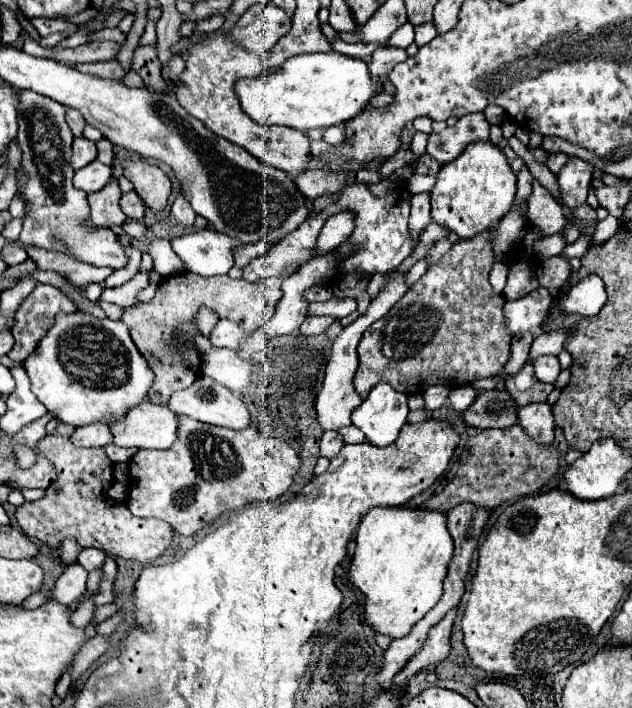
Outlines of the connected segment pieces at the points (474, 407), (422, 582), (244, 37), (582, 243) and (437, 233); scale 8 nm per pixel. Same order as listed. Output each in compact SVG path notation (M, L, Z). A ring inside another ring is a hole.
M507 389L479 391L477 399L463 411L463 421L477 429L505 429L517 423L517 409Z
M405 505L371 509L359 525L357 549L349 569L349 579L367 595L367 623L393 639L405 637L441 599L451 559L453 539L447 529L447 513Z
M267 3L249 7L237 25L231 29L231 35L237 37L237 43L255 53L269 53L269 49L291 29L291 13Z
M581 235L575 243L571 243L571 245L567 245L565 249L563 249L563 253L567 255L567 258L579 258L585 257L587 255L587 251L589 251L589 247L593 245L593 241L591 241L591 237L589 235Z
M431 223L423 233L421 233L421 241L425 241L429 245L429 241L437 241L437 237L445 237L449 235L443 227L439 227L437 223Z

